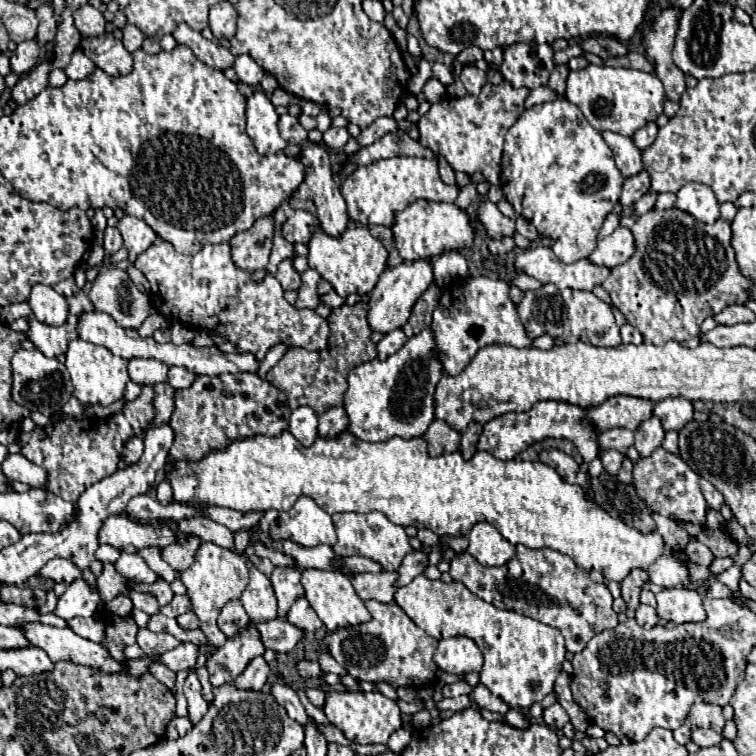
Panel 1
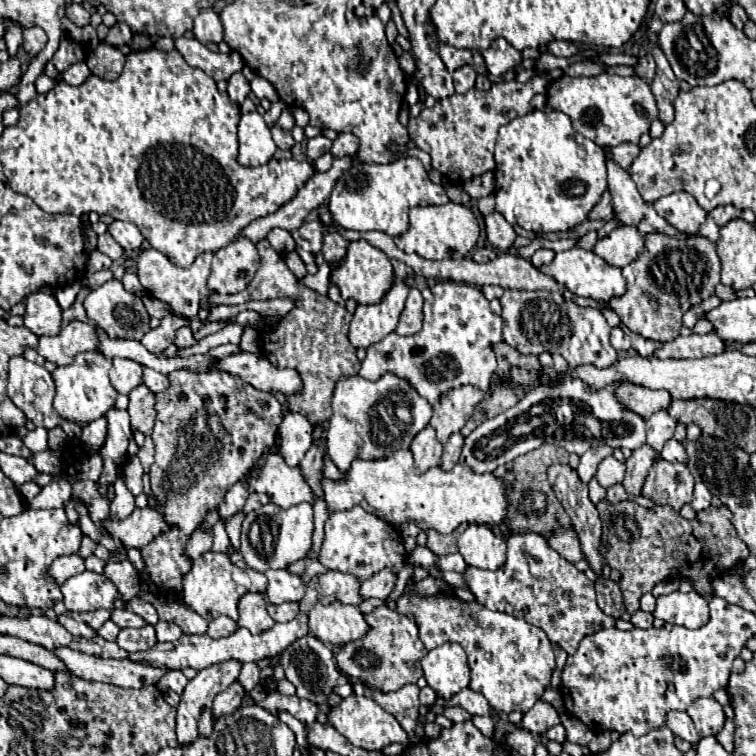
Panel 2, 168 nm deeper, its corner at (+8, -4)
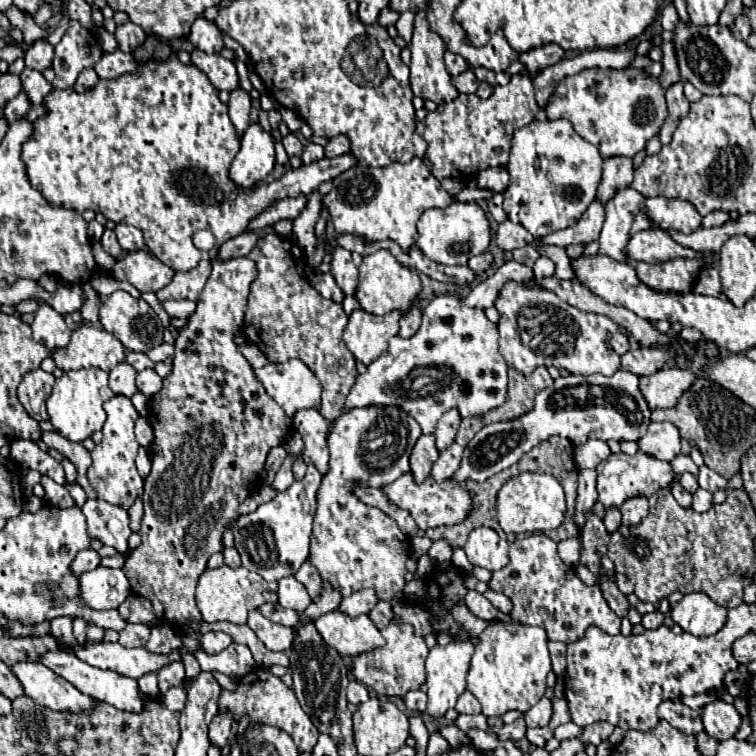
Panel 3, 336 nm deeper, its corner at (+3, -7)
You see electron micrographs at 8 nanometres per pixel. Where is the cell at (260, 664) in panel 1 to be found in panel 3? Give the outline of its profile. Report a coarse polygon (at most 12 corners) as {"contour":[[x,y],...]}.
{"contour":[[219,711],[209,725],[209,739],[225,747],[233,731],[231,711]]}

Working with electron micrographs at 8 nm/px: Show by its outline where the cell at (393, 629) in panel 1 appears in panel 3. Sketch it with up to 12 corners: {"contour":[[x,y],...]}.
{"contour":[[391,621],[385,645],[353,657],[351,673],[379,697],[425,683],[429,649]]}

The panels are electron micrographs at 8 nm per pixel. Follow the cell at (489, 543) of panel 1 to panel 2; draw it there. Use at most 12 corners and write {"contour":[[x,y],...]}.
{"contour":[[470,524],[458,538],[466,564],[498,570],[506,542],[488,526]]}

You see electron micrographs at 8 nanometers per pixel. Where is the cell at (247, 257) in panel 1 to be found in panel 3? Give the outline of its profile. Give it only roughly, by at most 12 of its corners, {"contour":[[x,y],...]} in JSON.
{"contour":[[213,261],[153,395],[159,621],[201,619],[221,529],[293,429],[233,343],[257,265]]}

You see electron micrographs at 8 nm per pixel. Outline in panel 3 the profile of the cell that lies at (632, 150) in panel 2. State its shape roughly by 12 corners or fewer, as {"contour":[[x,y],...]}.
{"contour":[[607,157],[597,191],[609,201],[617,189],[631,185],[633,159]]}

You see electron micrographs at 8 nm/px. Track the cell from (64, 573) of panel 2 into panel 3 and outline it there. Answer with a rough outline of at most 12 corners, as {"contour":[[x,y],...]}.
{"contour":[[93,549],[79,551],[71,571],[81,573],[99,567],[101,557]]}

